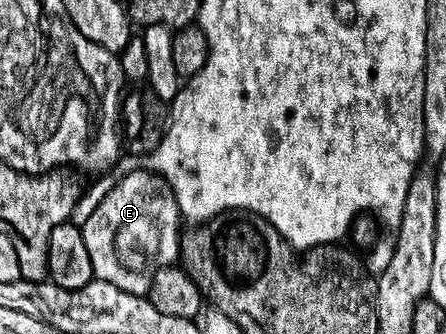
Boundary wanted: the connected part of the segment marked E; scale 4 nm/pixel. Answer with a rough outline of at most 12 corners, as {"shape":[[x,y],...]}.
{"shape":[[130,171],[82,222],[95,277],[147,295],[179,259],[178,200]]}

